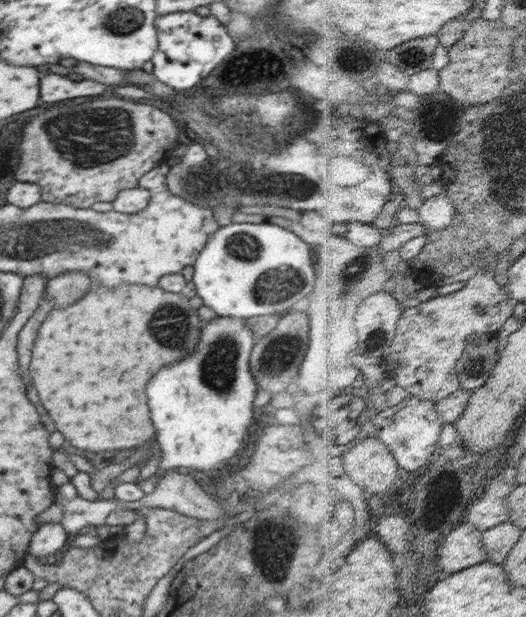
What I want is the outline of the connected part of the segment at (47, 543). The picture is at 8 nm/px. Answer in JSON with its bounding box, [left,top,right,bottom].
[28,522,67,558]

